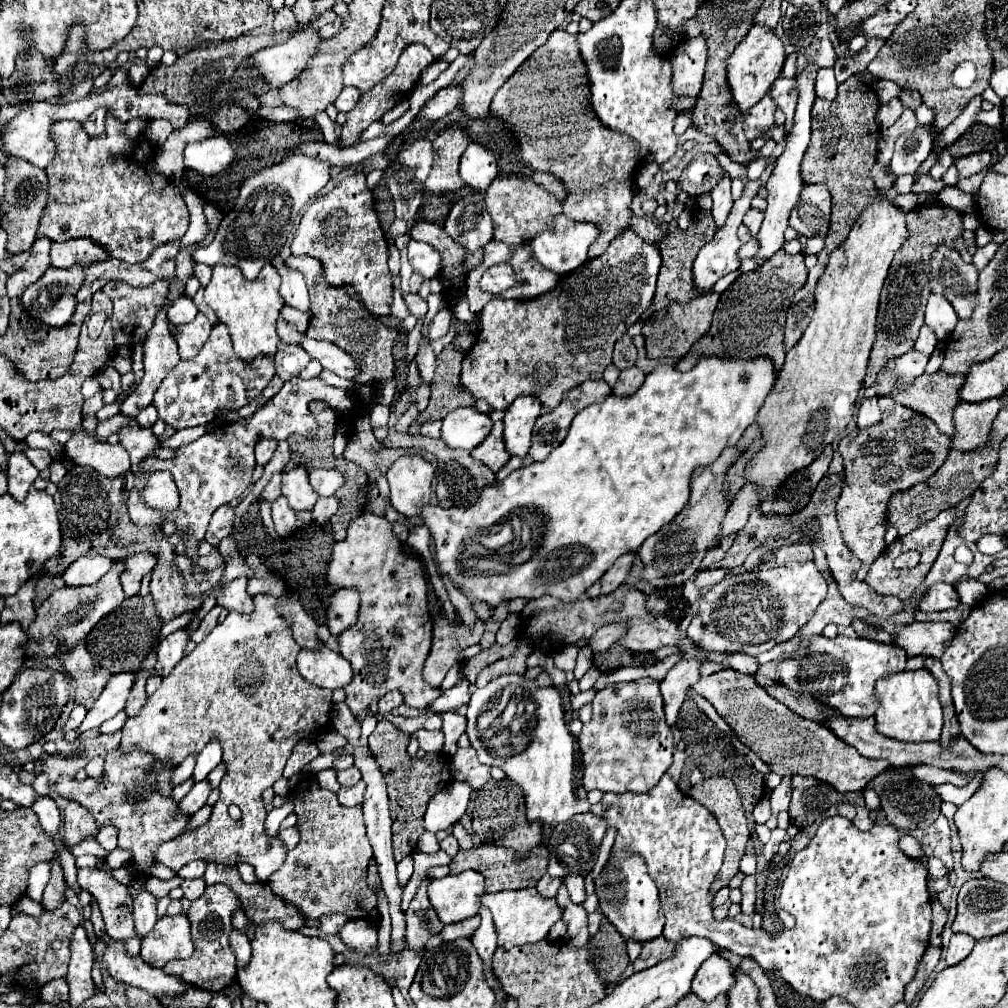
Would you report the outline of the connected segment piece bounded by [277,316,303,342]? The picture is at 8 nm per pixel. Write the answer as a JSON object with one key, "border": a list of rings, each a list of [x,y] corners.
{"border":[[[279,316],[279,320],[277,320],[277,334],[279,334],[279,338],[281,340],[291,340],[291,342],[299,342],[301,340],[301,332],[297,332],[291,324],[287,324],[281,316]]]}

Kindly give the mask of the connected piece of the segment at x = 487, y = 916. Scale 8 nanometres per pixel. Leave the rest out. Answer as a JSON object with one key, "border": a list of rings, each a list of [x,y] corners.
{"border":[[[481,906],[479,916],[481,916],[481,926],[475,930],[471,942],[473,942],[477,954],[479,954],[481,960],[483,960],[483,966],[485,966],[485,980],[487,980],[487,984],[491,984],[493,990],[495,990],[495,988],[499,988],[499,978],[491,972],[491,956],[493,956],[493,952],[495,952],[495,948],[497,948],[497,934],[495,934],[495,928],[493,928],[491,912],[489,912],[485,906]]]}

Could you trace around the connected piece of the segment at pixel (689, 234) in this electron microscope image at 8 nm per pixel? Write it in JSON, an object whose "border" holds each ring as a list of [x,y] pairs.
{"border":[[[695,208],[695,214],[691,218],[691,226],[687,230],[673,230],[669,232],[663,240],[659,240],[659,250],[661,250],[661,272],[657,278],[657,290],[655,290],[655,298],[651,302],[651,306],[647,308],[647,312],[641,316],[641,322],[645,320],[645,316],[665,308],[669,302],[689,302],[691,298],[695,298],[699,294],[699,290],[695,290],[695,282],[691,282],[691,266],[695,262],[695,254],[707,244],[711,242],[711,238],[715,236],[717,226],[715,220],[711,218],[711,212]]]}

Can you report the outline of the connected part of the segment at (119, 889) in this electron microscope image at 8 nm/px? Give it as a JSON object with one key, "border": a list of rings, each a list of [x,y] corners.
{"border":[[[81,868],[77,880],[81,888],[97,900],[107,926],[107,936],[113,940],[133,938],[133,906],[127,886],[119,884],[109,870],[101,868]]]}

